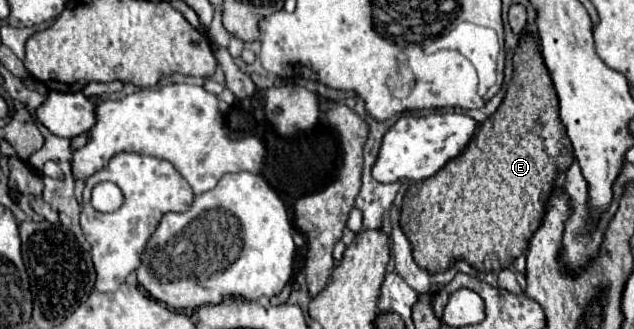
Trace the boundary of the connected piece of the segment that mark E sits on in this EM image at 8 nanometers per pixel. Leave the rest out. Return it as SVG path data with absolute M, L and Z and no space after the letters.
M523 34L513 56L513 80L497 112L479 124L457 162L449 160L437 174L409 186L403 196L401 228L413 246L415 262L437 272L463 258L485 270L485 258L495 256L501 268L509 268L527 250L559 176L573 160L539 44L535 36Z

